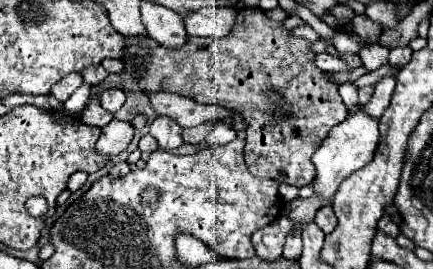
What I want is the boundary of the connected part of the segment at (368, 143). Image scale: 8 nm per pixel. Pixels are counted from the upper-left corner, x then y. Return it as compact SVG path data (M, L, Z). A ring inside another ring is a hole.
M357 111L355 115L349 115L343 123L339 123L337 127L333 127L329 131L329 135L321 141L321 145L317 147L317 151L311 157L311 161L315 165L313 189L315 189L317 197L331 199L343 179L347 179L351 173L355 173L357 169L365 167L371 161L373 149L377 147L377 139L379 139L377 125L379 125L379 119L373 119L373 117L365 115L363 111Z

